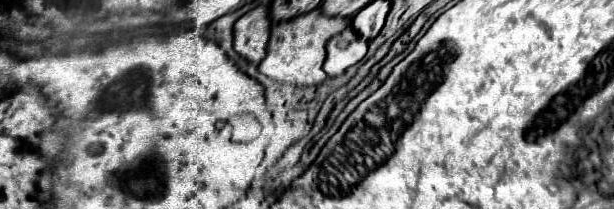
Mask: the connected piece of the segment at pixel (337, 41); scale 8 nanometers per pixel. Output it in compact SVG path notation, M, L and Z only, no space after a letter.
M349 24L343 32L327 42L327 58L323 70L333 78L343 74L349 66L357 64L367 54L367 40L363 40Z

